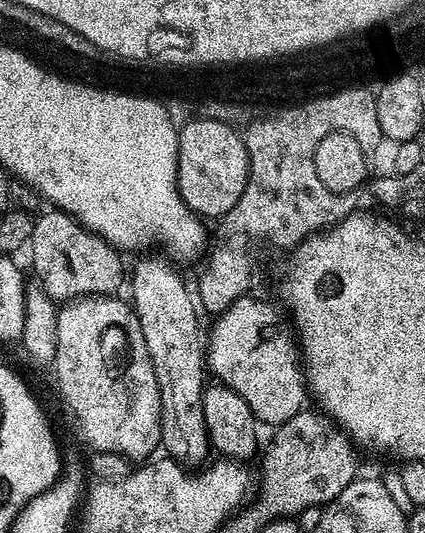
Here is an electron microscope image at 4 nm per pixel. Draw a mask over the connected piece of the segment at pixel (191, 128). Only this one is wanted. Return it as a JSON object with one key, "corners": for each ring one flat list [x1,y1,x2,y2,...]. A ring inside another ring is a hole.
{"corners":[[195,117,192,123,182,124,179,131,179,156,177,157,177,181,179,196,189,210,204,220,223,218,241,197,247,180,247,150,227,128,219,123,207,123]]}

